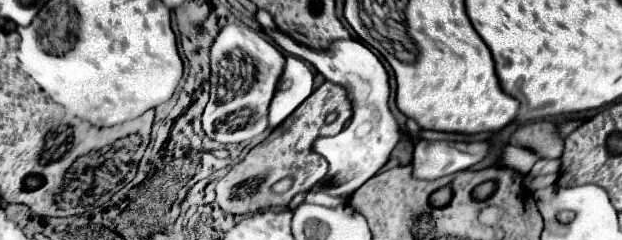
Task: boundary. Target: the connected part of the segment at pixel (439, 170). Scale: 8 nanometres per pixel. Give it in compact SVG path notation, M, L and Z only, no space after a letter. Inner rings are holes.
M419 141L417 165L413 161L413 177L439 179L479 163L487 155L489 145L483 141Z

